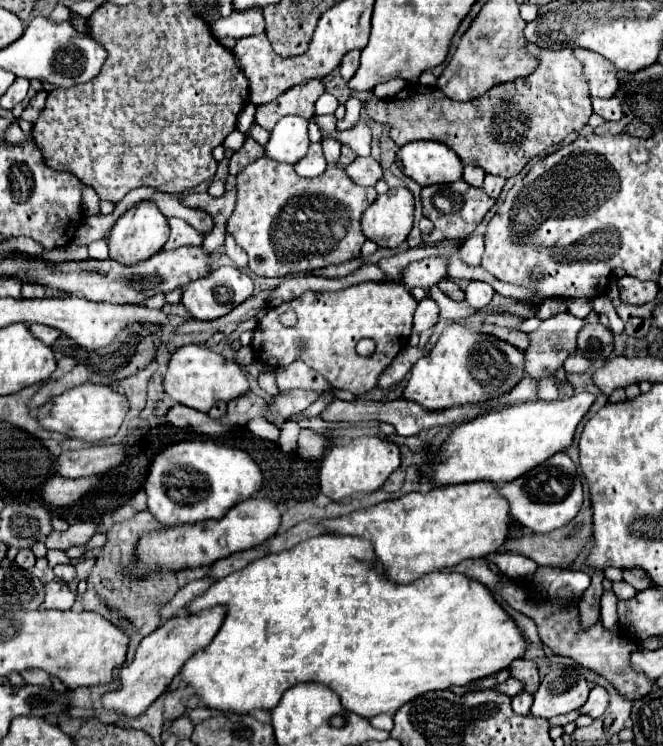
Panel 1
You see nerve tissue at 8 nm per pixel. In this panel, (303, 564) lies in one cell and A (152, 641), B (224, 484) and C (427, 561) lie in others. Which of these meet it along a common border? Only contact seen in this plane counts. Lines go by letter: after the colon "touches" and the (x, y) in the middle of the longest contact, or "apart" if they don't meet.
A: touches (216, 631)
B: apart
C: touches (380, 561)

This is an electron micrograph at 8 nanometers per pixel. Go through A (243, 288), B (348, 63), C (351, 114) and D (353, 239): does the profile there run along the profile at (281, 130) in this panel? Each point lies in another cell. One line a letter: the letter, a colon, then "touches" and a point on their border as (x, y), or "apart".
A: apart
B: apart
C: apart
D: touches (279, 161)

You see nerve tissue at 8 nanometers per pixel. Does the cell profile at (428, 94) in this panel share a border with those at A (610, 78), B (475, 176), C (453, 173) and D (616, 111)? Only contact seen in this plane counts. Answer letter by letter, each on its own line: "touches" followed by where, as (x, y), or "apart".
A: touches (583, 72)
B: touches (477, 165)
C: touches (441, 143)
D: touches (591, 104)

